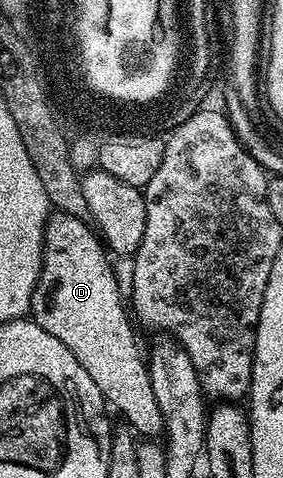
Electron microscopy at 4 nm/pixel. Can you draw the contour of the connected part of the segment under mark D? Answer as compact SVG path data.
M62 211L50 214L45 226L41 272L33 290L31 318L75 353L75 361L99 385L106 404L112 410L114 407L138 436L157 437L165 430L159 401L155 401L149 368L142 348L137 348L134 324L126 300L121 300L121 287L108 258L105 244L86 220Z

